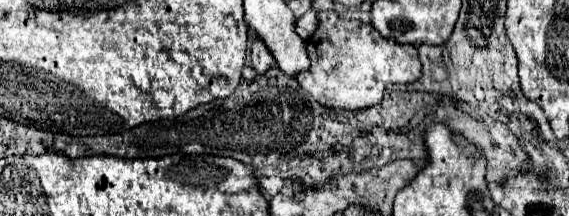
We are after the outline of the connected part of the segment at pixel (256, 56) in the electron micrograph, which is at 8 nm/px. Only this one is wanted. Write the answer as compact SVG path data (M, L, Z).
M253 41L253 47L251 47L251 67L255 73L263 75L267 73L269 65L273 65L273 57L269 57L269 53L265 51L265 45L261 45L261 41Z

